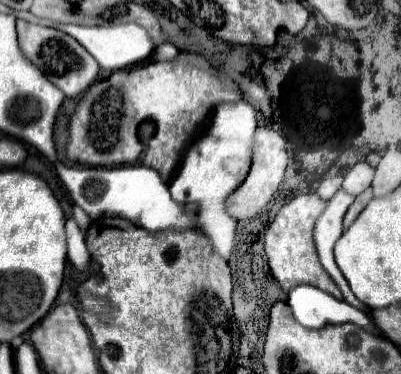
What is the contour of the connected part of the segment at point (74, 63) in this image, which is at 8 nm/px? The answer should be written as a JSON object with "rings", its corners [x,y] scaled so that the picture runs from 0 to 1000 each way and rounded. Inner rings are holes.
{"rings":[[[45,51],[40,78],[45,115],[65,158],[80,163],[140,233],[150,233],[165,259],[195,259],[234,222],[249,184],[239,158],[229,158],[229,147],[219,147],[219,136],[209,136],[209,126],[200,126],[200,115],[190,115],[190,104],[180,104],[170,88],[155,88],[130,72],[85,67],[60,51]]]}

